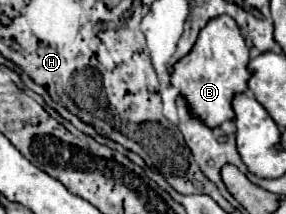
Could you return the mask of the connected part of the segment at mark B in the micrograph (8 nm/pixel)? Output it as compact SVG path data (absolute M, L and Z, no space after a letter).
M217 16L199 32L193 50L175 64L171 84L189 100L189 106L197 118L201 118L209 128L217 128L235 118L231 100L235 94L247 90L247 82L251 78L247 64L249 48L237 22L231 16Z

